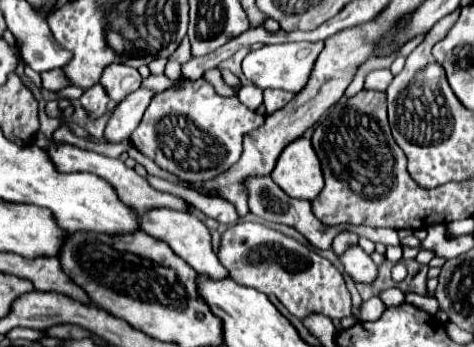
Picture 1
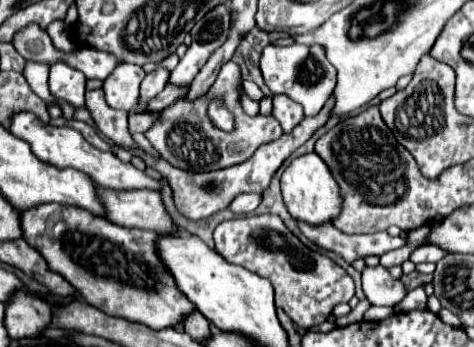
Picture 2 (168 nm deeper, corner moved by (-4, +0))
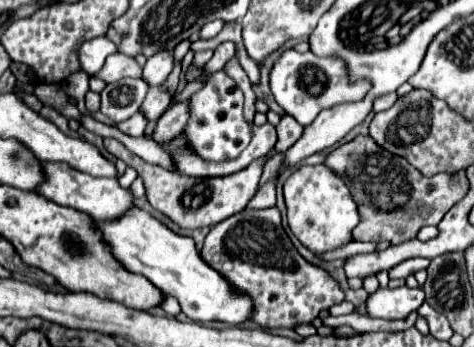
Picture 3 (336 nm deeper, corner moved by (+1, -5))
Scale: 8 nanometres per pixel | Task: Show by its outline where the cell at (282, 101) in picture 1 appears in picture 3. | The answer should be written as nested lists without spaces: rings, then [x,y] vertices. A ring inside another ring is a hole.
[[[288,114],[282,116],[282,120],[276,126],[276,130],[278,130],[278,142],[276,142],[276,150],[278,152],[286,152],[304,132],[304,128],[292,116],[288,116]]]

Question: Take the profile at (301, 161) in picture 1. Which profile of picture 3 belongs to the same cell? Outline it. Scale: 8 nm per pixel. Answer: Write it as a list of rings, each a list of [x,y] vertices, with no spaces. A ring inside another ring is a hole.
[[[326,164],[300,166],[284,184],[284,198],[288,206],[288,224],[294,236],[314,254],[324,254],[350,244],[352,230],[358,226],[358,206],[342,176],[332,172]]]

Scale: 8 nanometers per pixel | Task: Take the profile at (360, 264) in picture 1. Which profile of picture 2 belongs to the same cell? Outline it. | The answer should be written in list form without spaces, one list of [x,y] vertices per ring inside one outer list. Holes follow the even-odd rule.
[[[381,265],[365,267],[361,273],[361,283],[365,297],[371,301],[371,305],[395,307],[407,295],[403,283],[399,279],[393,279],[389,271]]]

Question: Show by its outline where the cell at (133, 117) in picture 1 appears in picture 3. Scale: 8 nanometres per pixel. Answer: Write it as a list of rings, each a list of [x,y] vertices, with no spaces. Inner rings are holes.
[[[158,52],[158,56],[148,58],[144,66],[144,80],[148,86],[160,86],[174,68],[172,52]]]

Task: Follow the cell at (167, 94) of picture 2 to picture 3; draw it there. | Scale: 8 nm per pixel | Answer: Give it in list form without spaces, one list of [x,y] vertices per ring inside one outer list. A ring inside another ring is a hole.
[[[136,112],[130,120],[116,124],[116,128],[128,136],[142,136],[146,128],[146,118],[142,116],[142,112]]]

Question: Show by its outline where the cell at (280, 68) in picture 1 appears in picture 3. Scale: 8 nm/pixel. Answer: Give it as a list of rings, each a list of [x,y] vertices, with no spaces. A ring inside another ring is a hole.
[[[286,50],[280,60],[274,64],[270,72],[270,88],[276,98],[276,102],[296,118],[298,124],[308,126],[322,110],[344,104],[344,102],[358,102],[370,92],[370,82],[368,80],[356,80],[350,82],[348,78],[348,68],[342,58],[330,56],[322,58],[312,52],[296,52],[296,50]]]

